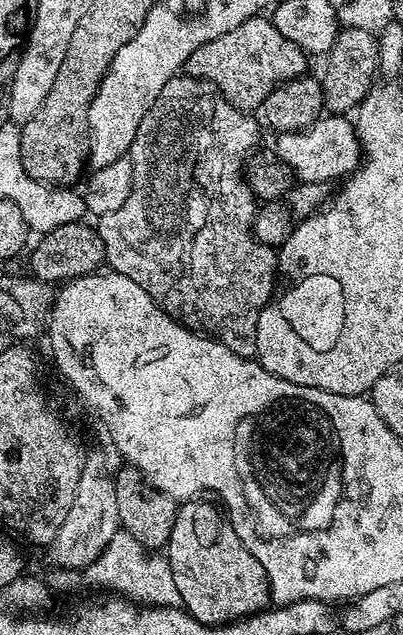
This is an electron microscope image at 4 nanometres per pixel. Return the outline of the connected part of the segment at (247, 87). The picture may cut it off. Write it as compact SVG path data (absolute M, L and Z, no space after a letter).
M255 17L242 21L234 29L206 41L188 58L187 74L215 83L220 94L235 107L259 108L264 98L280 83L297 79L309 70L309 56L294 41L282 37L276 24L268 17Z

